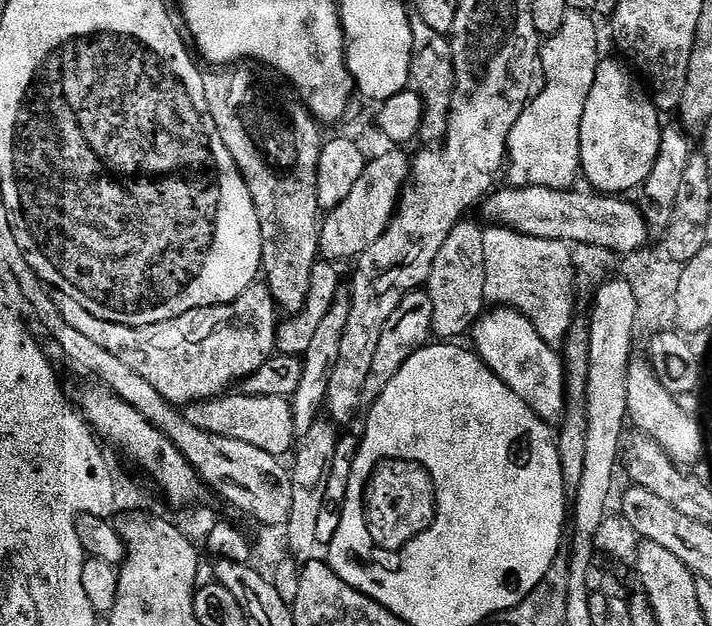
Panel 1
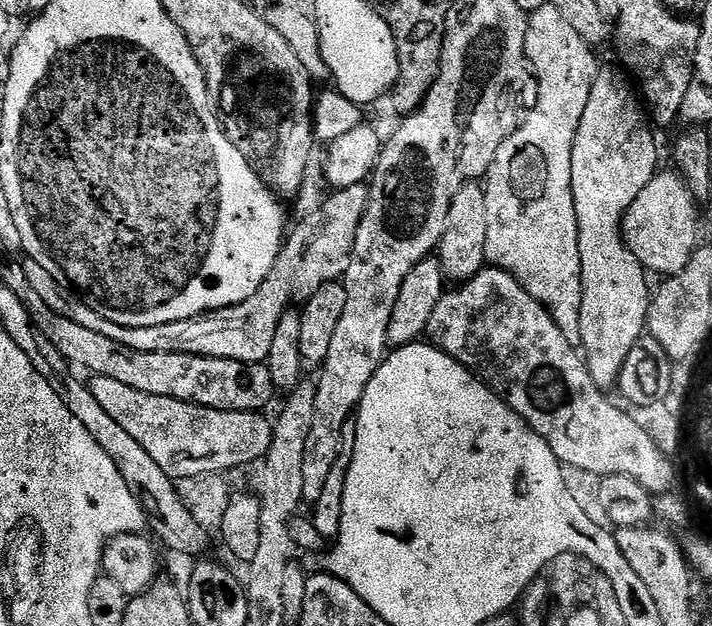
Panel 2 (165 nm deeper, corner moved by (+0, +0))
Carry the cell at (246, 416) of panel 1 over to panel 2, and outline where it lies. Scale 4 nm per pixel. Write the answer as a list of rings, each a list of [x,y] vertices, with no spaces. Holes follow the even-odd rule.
[[[92,376],[90,387],[94,398],[102,405],[102,410],[126,430],[126,434],[131,434],[166,470],[166,474],[177,481],[187,476],[214,475],[216,473],[228,474],[231,468],[240,468],[243,464],[252,464],[263,461],[270,450],[272,440],[273,423],[267,421],[263,414],[259,412],[227,412],[226,410],[214,410],[206,406],[198,406],[190,402],[182,402],[174,398],[158,398],[150,394],[142,394],[130,386],[125,386],[123,382],[117,382],[115,378],[102,378]]]

